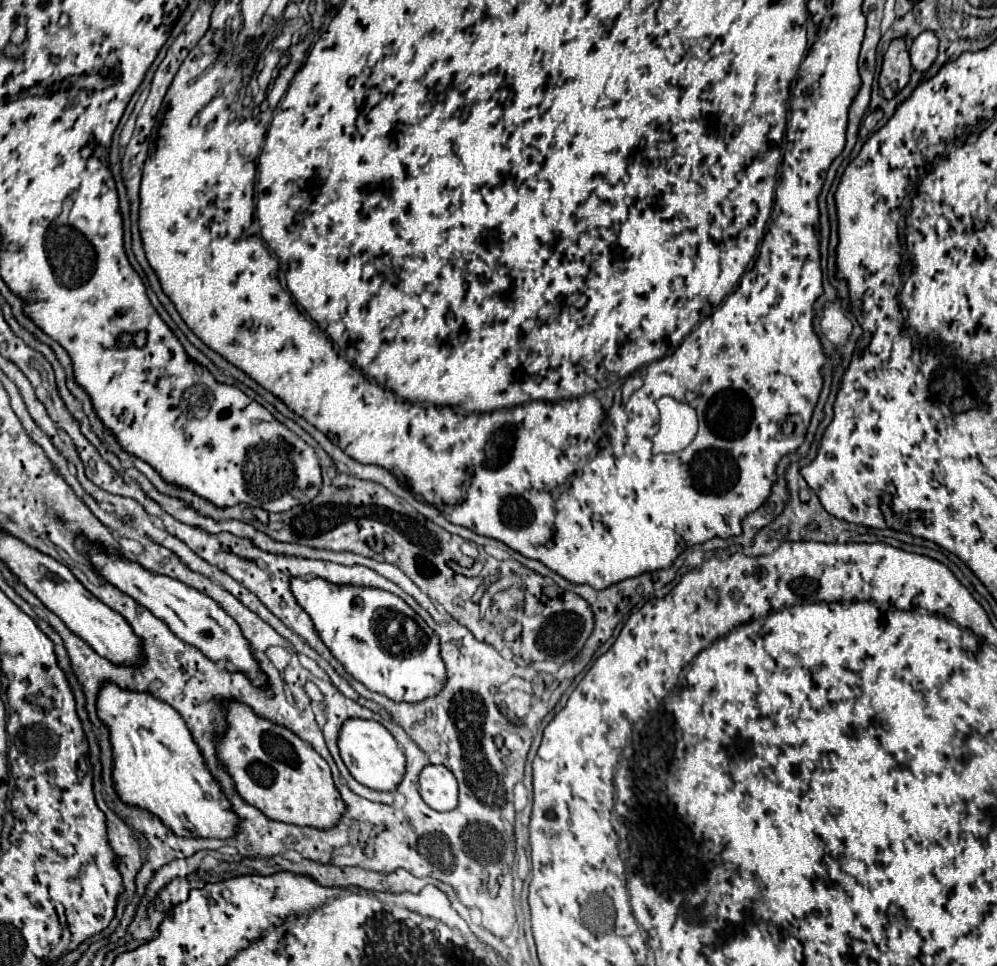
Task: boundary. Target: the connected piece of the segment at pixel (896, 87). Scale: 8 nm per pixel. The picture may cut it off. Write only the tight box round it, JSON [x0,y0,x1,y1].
[878,38,912,100]

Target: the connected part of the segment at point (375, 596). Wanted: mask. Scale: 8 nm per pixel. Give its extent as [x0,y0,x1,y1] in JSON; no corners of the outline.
[290,578,446,702]

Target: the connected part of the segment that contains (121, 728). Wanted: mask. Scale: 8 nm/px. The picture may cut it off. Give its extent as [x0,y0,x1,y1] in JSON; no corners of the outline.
[96,680,238,838]

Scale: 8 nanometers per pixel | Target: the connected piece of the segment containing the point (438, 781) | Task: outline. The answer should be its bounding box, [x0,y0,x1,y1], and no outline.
[420,764,458,812]

